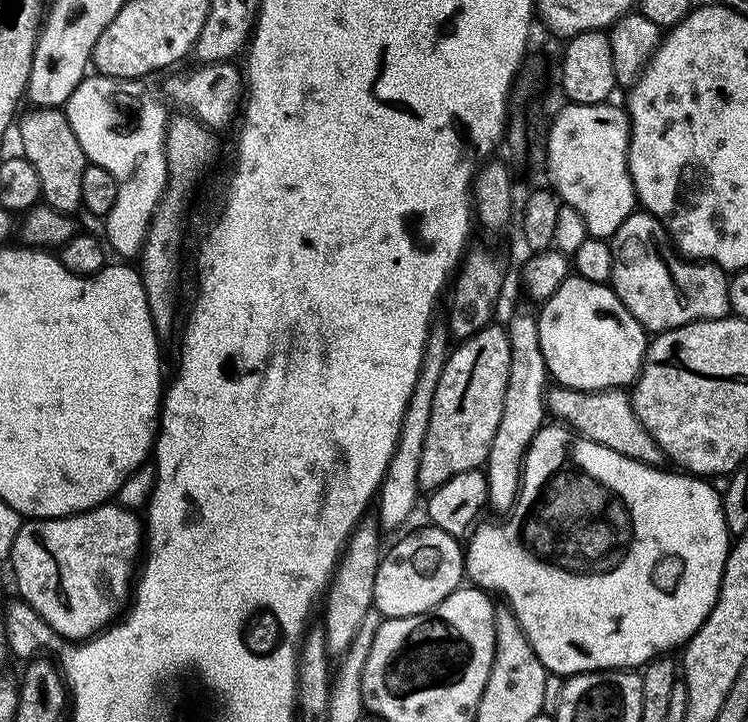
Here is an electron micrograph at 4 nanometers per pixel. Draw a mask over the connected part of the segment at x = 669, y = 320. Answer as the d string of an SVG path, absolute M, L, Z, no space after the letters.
M637 210L622 222L618 234L612 237L614 268L610 286L618 294L622 306L638 318L649 334L673 332L703 320L729 319L732 311L729 273L723 272L717 264L693 262L679 254L673 255L671 272L656 237L656 231L659 233L661 228L660 221L649 212Z

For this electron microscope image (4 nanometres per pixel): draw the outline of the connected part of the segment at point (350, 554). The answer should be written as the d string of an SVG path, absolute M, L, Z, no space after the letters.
M369 522L361 523L360 527L357 528L355 532L353 532L351 540L348 541L348 547L344 549L344 554L340 561L340 567L336 570L336 579L333 580L331 589L326 596L326 604L328 600L328 613L326 613L324 616L324 623L322 623L322 629L328 637L328 654L329 657L332 658L336 658L336 656L337 658L343 658L348 655L350 646L354 646L354 638L358 638L358 630L362 630L362 622L366 622L366 614L370 614L374 611L373 604L375 602L375 582L377 581L378 570L382 559L382 550L380 552L380 536L382 537L382 532L375 523L372 523L373 525L368 523Z

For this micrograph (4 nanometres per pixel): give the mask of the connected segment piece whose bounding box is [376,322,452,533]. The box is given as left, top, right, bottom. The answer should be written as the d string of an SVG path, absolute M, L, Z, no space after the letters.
M436 322L432 325L431 336L427 342L427 350L424 355L423 368L420 371L418 385L411 395L410 406L403 420L403 430L400 431L399 446L395 450L395 456L388 467L388 473L384 476L378 493L378 524L385 533L396 532L412 516L417 504L421 486L418 478L418 470L421 468L422 450L425 449L426 434L429 433L430 418L433 417L434 397L441 382L442 370L448 364L448 358L452 353L451 328L447 323Z

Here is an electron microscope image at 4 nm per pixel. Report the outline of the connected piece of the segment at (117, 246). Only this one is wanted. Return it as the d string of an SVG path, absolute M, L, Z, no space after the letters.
M92 74L74 90L66 106L68 121L74 126L74 134L78 134L78 142L82 142L89 165L102 166L118 182L118 203L106 218L106 244L124 262L143 256L156 208L168 189L166 142L170 116L144 86L140 82Z

